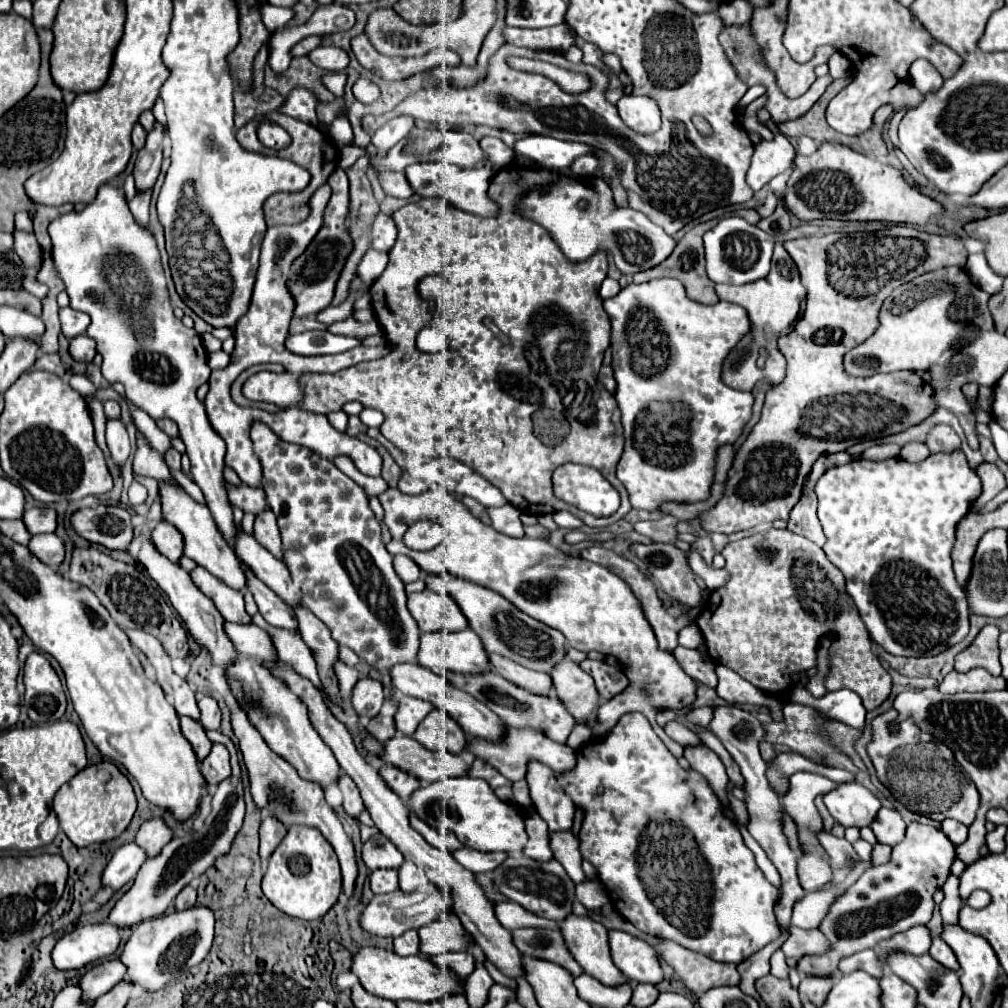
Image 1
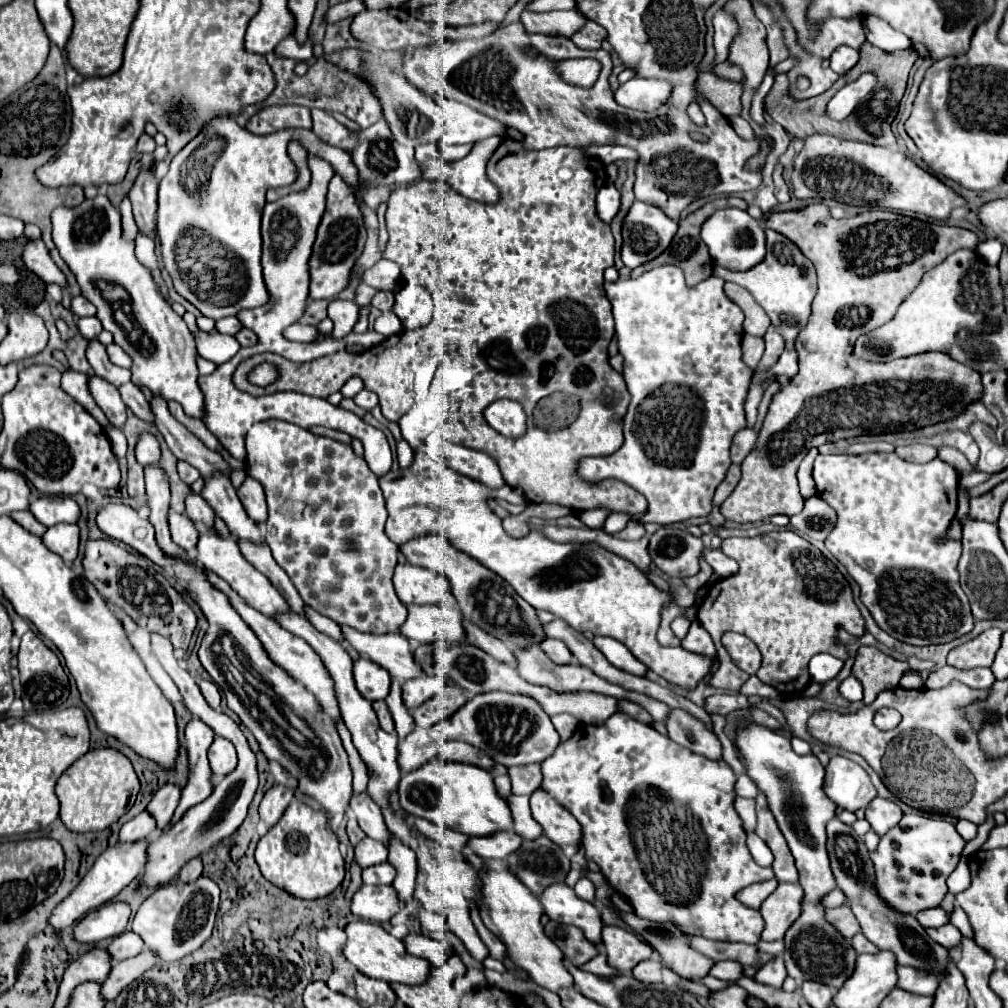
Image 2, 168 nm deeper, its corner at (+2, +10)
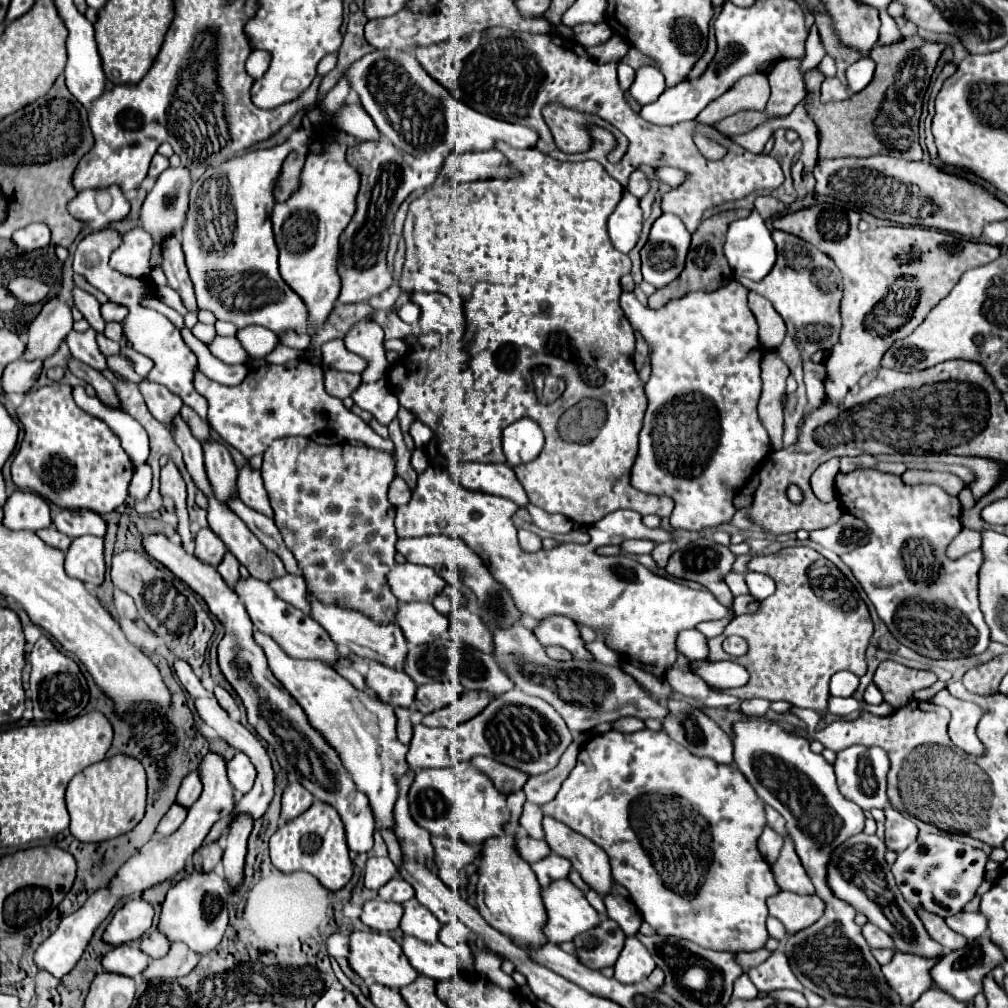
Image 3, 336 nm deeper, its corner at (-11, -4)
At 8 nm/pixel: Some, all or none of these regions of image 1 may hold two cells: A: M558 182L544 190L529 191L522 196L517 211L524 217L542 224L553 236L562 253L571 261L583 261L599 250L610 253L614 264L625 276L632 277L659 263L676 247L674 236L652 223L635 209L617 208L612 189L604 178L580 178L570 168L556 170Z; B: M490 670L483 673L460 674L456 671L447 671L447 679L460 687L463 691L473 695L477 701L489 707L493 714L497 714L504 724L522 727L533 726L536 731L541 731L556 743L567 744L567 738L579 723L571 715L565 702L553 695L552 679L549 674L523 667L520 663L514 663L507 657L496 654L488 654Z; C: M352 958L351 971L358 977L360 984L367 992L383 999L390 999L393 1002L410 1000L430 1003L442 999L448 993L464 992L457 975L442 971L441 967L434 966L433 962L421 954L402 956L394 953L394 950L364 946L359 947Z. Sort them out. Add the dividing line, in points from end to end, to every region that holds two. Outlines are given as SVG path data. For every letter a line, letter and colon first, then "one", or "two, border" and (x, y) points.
A: one
B: two, border (490, 670), (492, 669), (515, 684), (536, 694), (551, 694)
C: one

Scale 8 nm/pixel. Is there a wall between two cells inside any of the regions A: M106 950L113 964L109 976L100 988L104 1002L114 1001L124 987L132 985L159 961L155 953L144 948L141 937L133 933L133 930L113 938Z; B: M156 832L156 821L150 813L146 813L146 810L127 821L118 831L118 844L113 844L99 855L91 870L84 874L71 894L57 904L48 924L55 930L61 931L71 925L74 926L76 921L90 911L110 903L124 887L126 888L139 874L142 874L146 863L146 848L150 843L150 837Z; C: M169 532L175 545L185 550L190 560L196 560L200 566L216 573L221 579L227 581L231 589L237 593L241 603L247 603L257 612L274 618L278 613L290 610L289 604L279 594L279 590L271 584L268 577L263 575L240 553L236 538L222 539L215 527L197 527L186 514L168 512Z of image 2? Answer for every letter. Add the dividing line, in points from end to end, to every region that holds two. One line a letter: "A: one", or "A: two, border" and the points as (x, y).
A: two, border (144, 950), (141, 950), (134, 956), (113, 963)
B: two, border (149, 838), (133, 842), (118, 844)
C: two, border (198, 527), (196, 543), (194, 559)

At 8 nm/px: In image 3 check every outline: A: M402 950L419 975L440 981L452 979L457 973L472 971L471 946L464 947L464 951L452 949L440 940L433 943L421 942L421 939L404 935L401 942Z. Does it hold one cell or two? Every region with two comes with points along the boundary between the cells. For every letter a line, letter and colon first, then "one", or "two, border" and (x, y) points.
A: one

